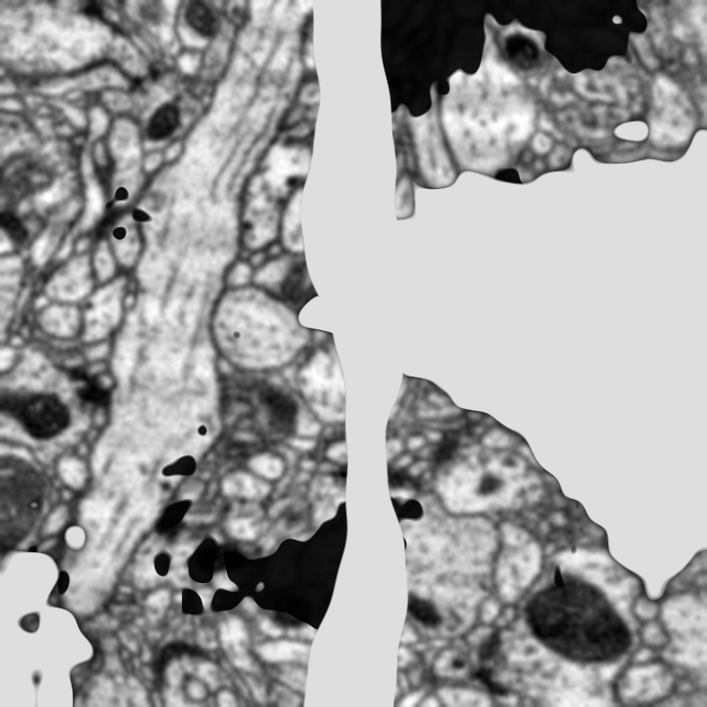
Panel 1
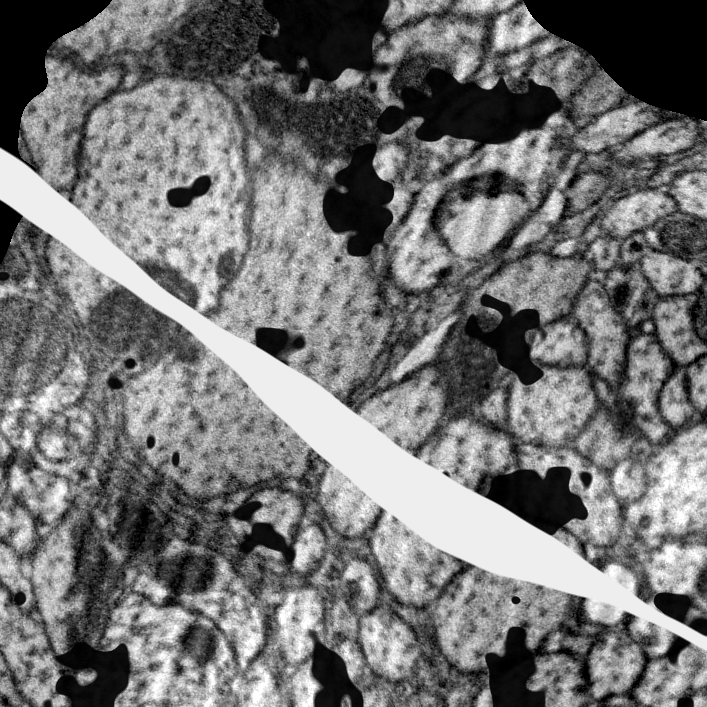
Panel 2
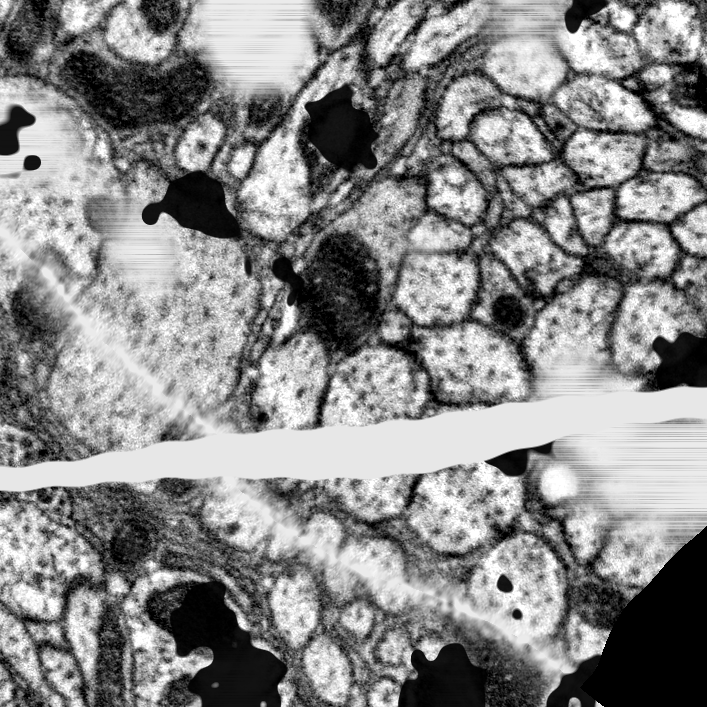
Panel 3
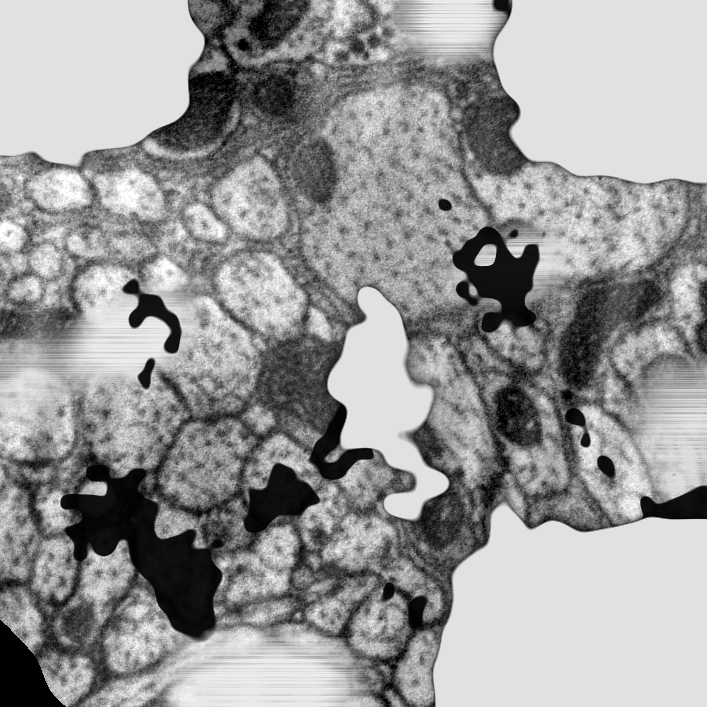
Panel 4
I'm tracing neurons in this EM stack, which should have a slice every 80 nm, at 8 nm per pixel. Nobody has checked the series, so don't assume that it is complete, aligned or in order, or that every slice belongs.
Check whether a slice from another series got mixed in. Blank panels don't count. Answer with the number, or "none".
1

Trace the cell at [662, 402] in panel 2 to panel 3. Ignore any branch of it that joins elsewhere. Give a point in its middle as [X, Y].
[559, 225]

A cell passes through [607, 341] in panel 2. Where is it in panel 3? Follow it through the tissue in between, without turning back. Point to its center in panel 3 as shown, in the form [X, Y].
[454, 193]

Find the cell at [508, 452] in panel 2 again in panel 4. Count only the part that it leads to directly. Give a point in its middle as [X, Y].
[189, 340]

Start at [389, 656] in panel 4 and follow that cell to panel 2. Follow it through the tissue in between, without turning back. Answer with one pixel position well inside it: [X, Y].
[669, 274]

